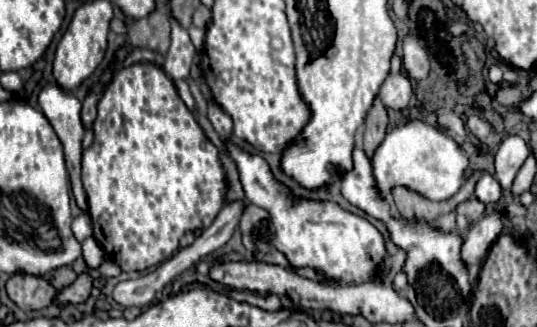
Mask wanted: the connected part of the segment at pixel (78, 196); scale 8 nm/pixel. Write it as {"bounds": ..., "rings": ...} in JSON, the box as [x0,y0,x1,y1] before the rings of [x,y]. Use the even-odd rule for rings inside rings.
{"bounds":[38,83,88,211],"rings":[[[56,83],[44,87],[40,91],[40,97],[38,97],[38,103],[46,115],[46,119],[52,123],[58,139],[62,141],[64,145],[64,155],[66,155],[66,167],[68,167],[68,173],[70,173],[70,183],[72,183],[72,193],[74,193],[74,199],[76,199],[76,205],[86,211],[88,209],[88,201],[86,201],[86,193],[84,193],[84,187],[82,187],[82,181],[80,181],[80,161],[82,161],[82,137],[84,137],[84,125],[82,125],[82,119],[80,119],[80,109],[82,109],[82,103],[72,95],[72,93],[66,93],[62,91]]]}

